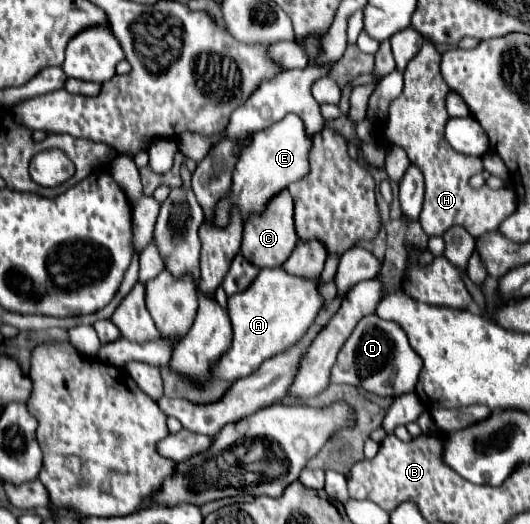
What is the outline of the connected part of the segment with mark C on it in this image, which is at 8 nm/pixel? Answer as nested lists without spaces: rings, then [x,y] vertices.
[[[285,191],[285,193],[279,193],[279,197],[271,201],[271,205],[267,205],[263,217],[249,217],[245,221],[241,253],[249,263],[257,267],[277,267],[277,265],[283,265],[283,259],[291,255],[298,240],[295,225],[293,225],[293,199],[289,191]]]

